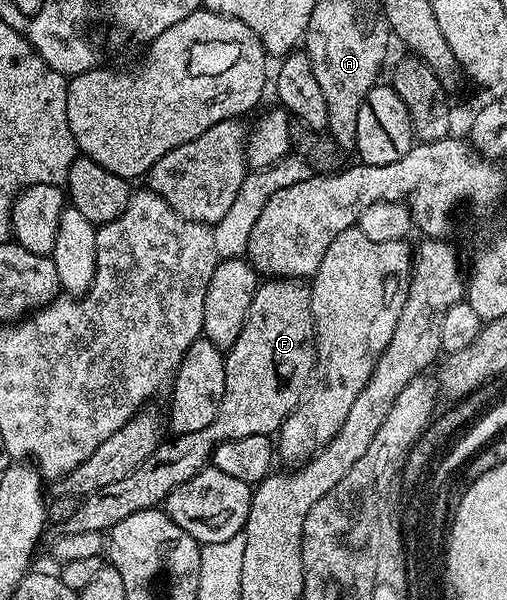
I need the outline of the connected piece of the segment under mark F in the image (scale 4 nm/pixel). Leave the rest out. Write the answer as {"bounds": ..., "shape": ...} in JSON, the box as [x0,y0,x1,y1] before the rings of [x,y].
{"bounds":[59,278,317,535],"shape":[[[269,278],[257,286],[254,301],[250,301],[250,309],[246,313],[246,325],[242,325],[242,333],[238,333],[238,341],[227,348],[224,356],[226,369],[226,389],[222,393],[222,405],[218,405],[218,417],[206,425],[206,429],[198,429],[198,433],[186,433],[165,438],[164,442],[130,473],[130,477],[122,477],[122,481],[114,481],[110,485],[102,485],[102,489],[91,491],[83,496],[78,513],[70,517],[70,521],[59,524],[60,535],[70,533],[111,532],[118,521],[126,521],[134,513],[142,513],[142,509],[159,508],[165,497],[178,485],[190,481],[203,467],[209,466],[212,453],[220,443],[242,437],[255,435],[275,436],[286,421],[291,411],[296,410],[309,390],[308,378],[313,378],[317,370],[316,361],[316,326],[312,316],[312,292],[307,282],[298,279]]]}

